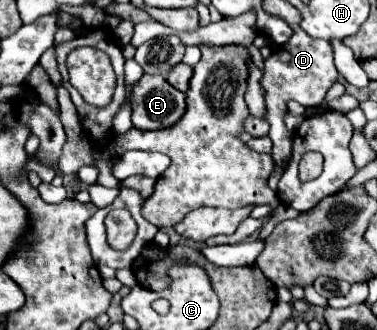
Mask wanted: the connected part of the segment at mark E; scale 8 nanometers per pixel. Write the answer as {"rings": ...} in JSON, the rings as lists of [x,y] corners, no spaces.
{"rings":[[[144,74],[130,94],[132,124],[138,130],[158,130],[176,124],[186,102],[184,92],[166,82],[164,76]]]}

